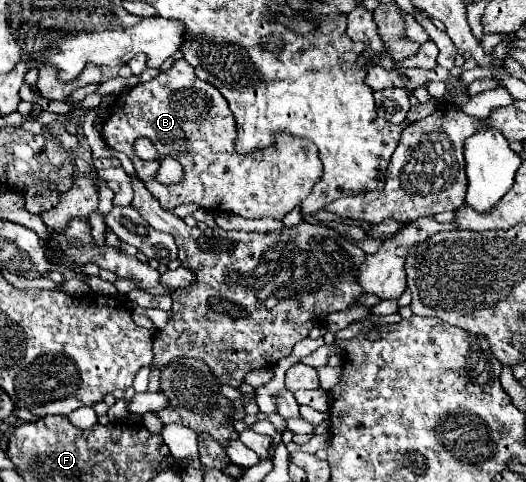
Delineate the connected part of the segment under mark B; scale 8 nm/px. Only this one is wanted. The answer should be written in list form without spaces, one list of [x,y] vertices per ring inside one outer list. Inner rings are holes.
[[[176,60],[154,80],[136,84],[104,122],[106,144],[132,160],[136,174],[148,182],[150,194],[164,210],[196,202],[206,210],[232,212],[244,218],[284,218],[322,178],[318,148],[306,138],[294,138],[280,132],[276,134],[276,144],[265,148],[262,156],[238,154],[234,148],[236,120],[226,98],[212,84],[196,80],[194,76],[188,62]],[[140,136],[150,138],[160,154],[176,156],[184,168],[184,176],[178,184],[158,184],[154,180],[154,172],[160,166],[158,160],[142,162],[136,158],[132,146]]]

